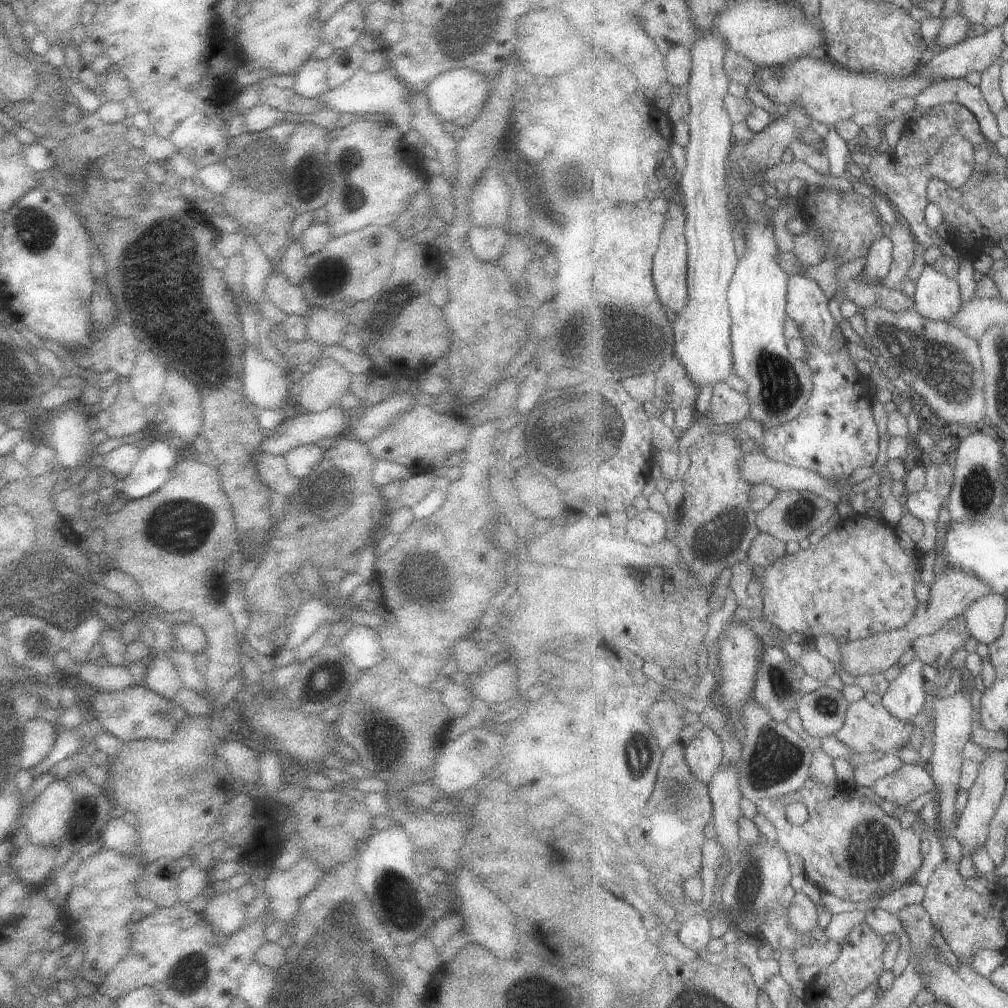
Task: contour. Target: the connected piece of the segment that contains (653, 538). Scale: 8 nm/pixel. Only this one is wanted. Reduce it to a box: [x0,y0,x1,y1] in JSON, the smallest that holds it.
[627,510,668,546]

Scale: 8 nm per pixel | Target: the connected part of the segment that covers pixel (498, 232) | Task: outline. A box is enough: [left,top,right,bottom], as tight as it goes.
[468,226,508,262]

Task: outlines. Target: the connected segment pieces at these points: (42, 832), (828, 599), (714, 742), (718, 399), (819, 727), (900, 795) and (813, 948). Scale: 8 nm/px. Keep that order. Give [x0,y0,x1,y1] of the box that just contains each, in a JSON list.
[[21,780,74,846],[760,513,923,641],[684,725,724,784],[701,381,752,429],[798,685,850,740],[873,764,939,806],[793,939,844,968]]

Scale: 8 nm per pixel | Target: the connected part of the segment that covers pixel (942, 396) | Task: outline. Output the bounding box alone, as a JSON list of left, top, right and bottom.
[863,306,988,425]

